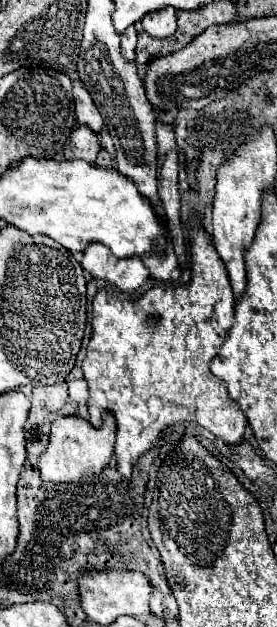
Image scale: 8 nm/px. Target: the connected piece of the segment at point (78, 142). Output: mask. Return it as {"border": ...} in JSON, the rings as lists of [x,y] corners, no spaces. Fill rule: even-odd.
{"border":[[[80,126],[72,132],[72,136],[66,144],[66,150],[64,150],[64,158],[66,160],[78,160],[80,158],[80,160],[94,164],[98,152],[100,152],[98,136],[90,128]]]}

